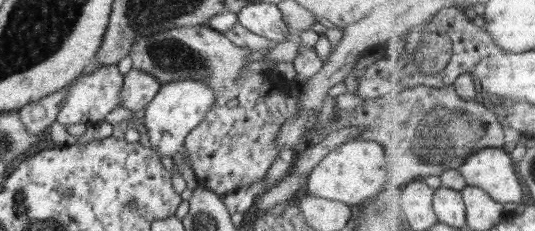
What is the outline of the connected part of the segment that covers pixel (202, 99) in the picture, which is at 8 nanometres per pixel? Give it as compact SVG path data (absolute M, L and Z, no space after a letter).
M184 78L164 84L146 107L144 126L149 136L153 150L160 159L171 157L181 152L188 133L191 133L199 124L203 124L210 106L214 104L214 93L204 81L196 78Z

